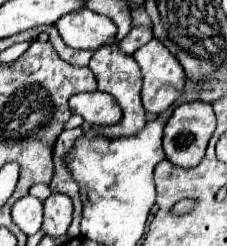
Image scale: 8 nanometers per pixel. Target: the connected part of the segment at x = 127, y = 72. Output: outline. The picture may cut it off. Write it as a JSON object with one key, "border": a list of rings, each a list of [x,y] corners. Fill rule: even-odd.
{"border":[[[108,44],[108,46],[102,46],[102,48],[98,48],[98,50],[94,52],[94,56],[92,56],[92,60],[90,60],[90,70],[92,70],[94,76],[96,76],[98,90],[112,94],[112,96],[118,100],[122,112],[124,112],[124,118],[122,118],[120,124],[110,126],[110,128],[100,128],[100,134],[106,134],[106,136],[110,136],[110,138],[120,138],[120,136],[130,136],[130,134],[140,132],[142,126],[146,124],[146,112],[144,112],[142,100],[140,100],[142,76],[140,76],[140,68],[138,68],[138,64],[134,62],[134,58],[128,56],[128,54],[122,54],[116,44]]]}

